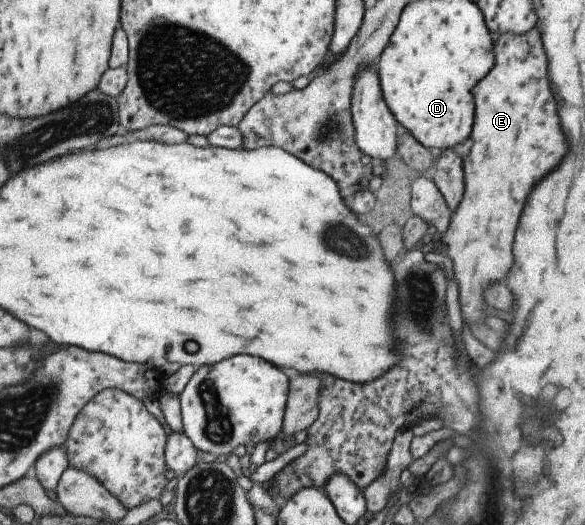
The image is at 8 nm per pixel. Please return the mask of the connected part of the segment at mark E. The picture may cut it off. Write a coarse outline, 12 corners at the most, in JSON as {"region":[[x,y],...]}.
{"region":[[536,29],[494,37],[441,241],[470,328],[568,151]]}

